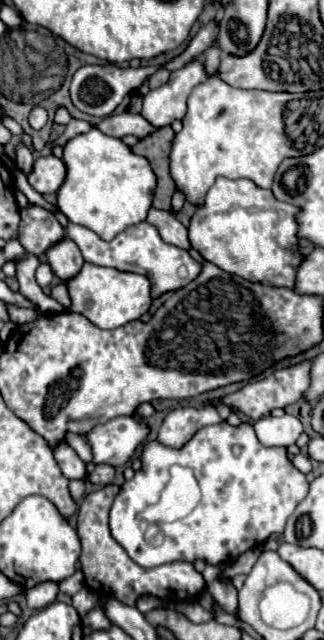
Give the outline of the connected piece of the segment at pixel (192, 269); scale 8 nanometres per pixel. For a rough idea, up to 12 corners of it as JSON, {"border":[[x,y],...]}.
{"border":[[139,222],[105,242],[71,224],[85,262],[147,276],[153,298],[187,286],[201,264]]}

